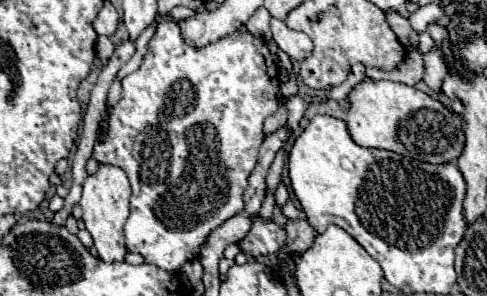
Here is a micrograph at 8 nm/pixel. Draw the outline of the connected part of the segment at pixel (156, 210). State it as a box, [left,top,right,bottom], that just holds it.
[93,20,279,272]

